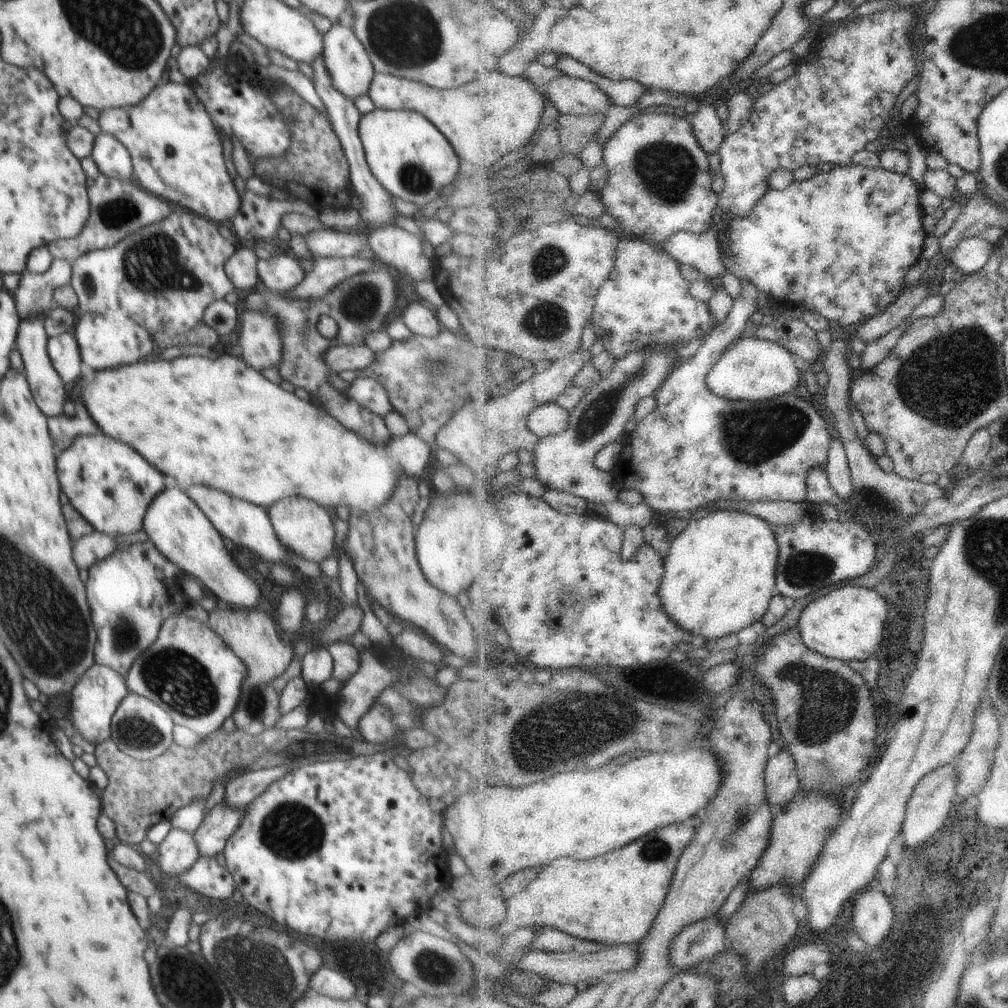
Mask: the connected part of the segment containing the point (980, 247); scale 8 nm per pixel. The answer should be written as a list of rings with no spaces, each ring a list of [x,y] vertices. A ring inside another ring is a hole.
[[[983,236],[964,238],[958,248],[952,252],[950,261],[954,268],[962,271],[965,278],[982,270],[982,267],[990,260],[992,250],[994,250],[993,246],[988,244]]]

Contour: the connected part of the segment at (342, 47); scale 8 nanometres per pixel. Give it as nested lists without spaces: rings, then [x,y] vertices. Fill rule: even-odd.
[[[339,21],[332,23],[330,29],[324,34],[323,58],[330,80],[332,80],[332,86],[338,92],[352,101],[368,92],[376,73],[366,49],[350,27],[343,26]]]

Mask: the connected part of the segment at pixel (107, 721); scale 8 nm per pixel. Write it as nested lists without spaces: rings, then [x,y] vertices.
[[[94,663],[76,683],[75,688],[72,688],[70,708],[68,720],[72,722],[72,726],[80,732],[80,734],[92,742],[94,746],[102,744],[104,740],[111,738],[112,716],[118,708],[118,704],[122,702],[122,698],[130,692],[127,682],[124,678],[108,668],[108,666],[100,666]]]

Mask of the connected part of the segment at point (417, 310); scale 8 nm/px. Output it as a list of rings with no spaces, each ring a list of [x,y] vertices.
[[[420,301],[408,302],[409,304],[403,309],[400,320],[408,326],[408,330],[413,335],[423,337],[434,337],[440,334],[442,326],[434,312],[420,304]]]

